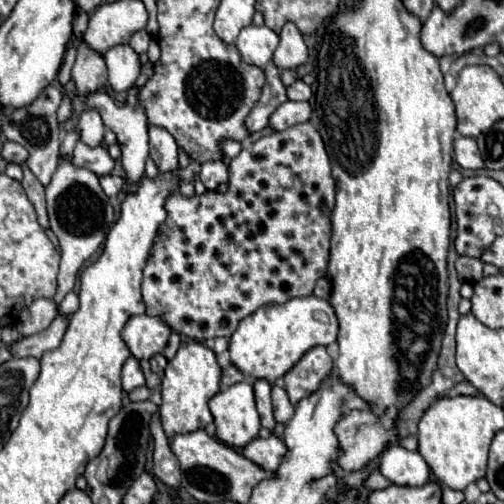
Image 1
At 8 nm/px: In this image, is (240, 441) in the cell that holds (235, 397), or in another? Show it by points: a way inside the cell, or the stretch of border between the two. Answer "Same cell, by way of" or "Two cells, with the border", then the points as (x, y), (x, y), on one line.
Same cell, by way of (235, 419)

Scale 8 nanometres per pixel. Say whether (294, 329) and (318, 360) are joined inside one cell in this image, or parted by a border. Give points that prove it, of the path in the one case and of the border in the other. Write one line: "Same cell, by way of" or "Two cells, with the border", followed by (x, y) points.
Two cells, with the border (282, 381), (285, 373), (307, 351), (318, 346), (329, 349)

